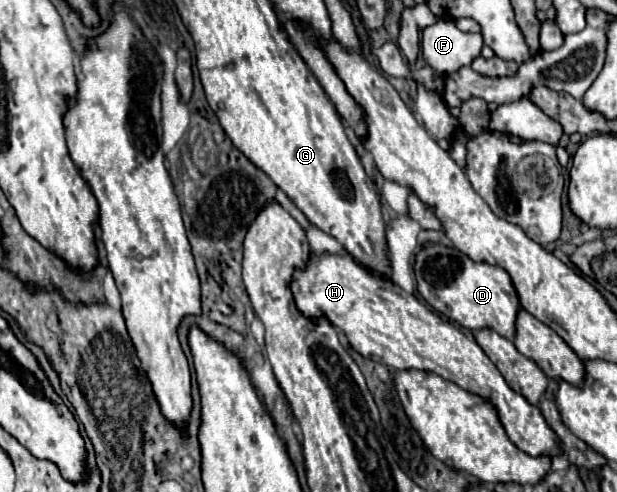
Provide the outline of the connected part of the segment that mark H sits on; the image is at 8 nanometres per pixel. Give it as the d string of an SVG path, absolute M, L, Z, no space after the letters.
M311 252L307 266L293 272L291 290L301 314L313 322L325 316L333 326L343 330L351 348L361 356L393 370L415 368L435 372L463 390L489 400L497 410L509 440L529 456L555 458L563 452L557 434L547 424L539 406L529 404L521 394L509 388L479 344L473 338L469 340L459 326L437 316L397 284L377 278L363 266L355 264L349 256Z

